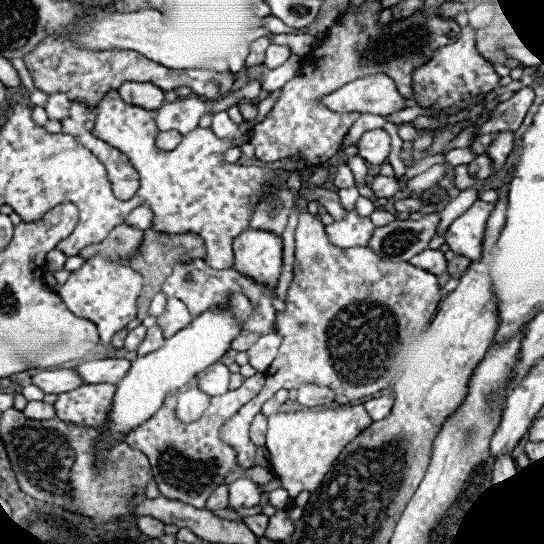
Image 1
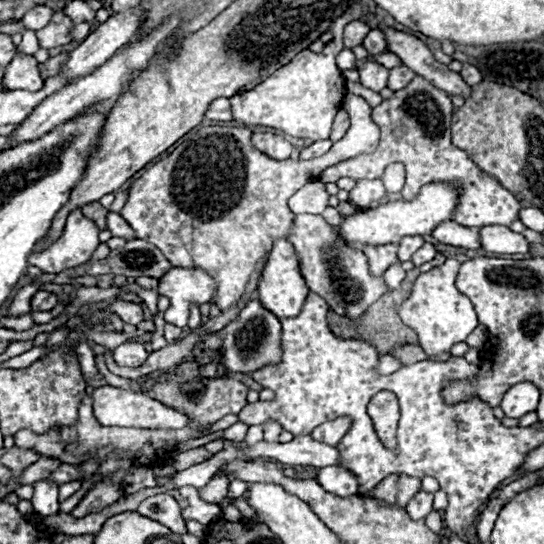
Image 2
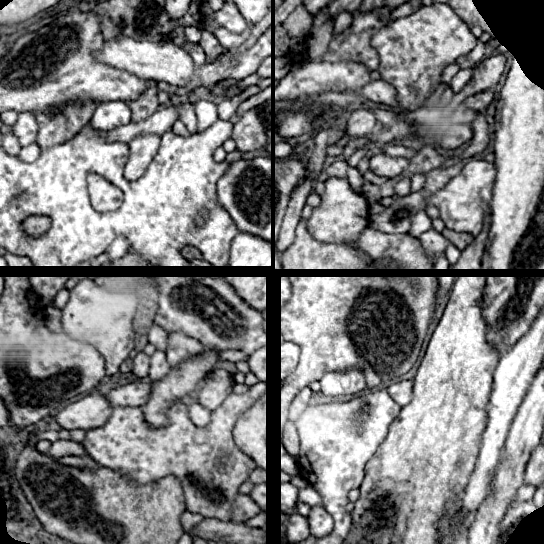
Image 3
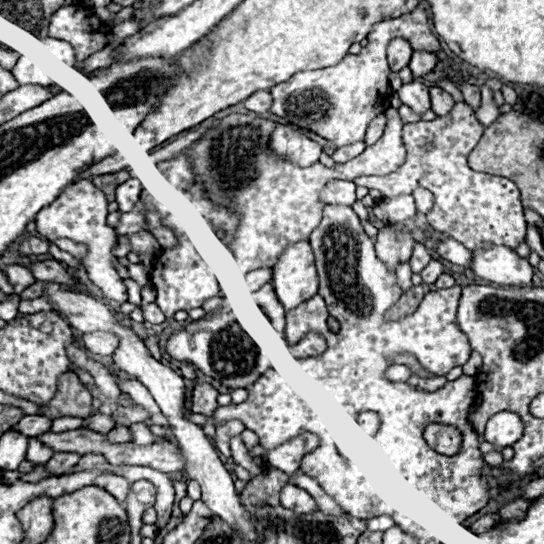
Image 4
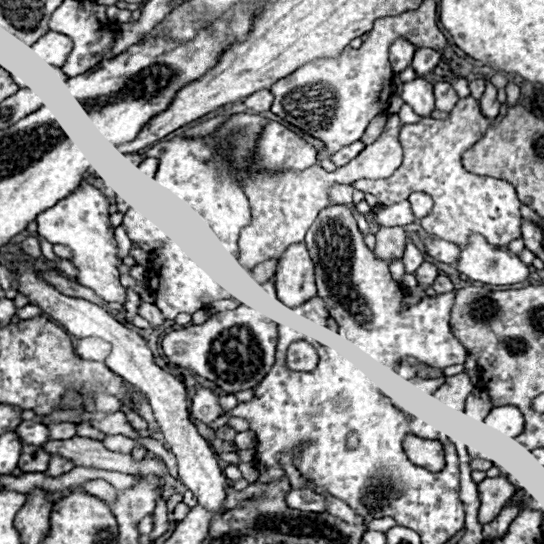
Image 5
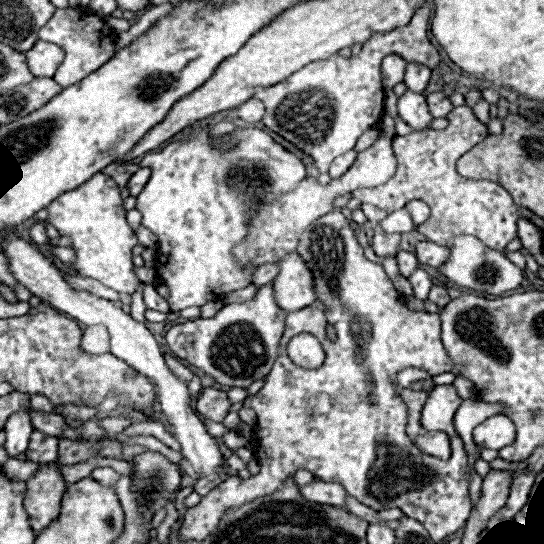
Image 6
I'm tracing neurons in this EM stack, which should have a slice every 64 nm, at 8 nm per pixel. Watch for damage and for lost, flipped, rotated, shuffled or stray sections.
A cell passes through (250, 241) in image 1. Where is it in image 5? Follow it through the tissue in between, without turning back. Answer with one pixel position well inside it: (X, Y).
(295, 282)

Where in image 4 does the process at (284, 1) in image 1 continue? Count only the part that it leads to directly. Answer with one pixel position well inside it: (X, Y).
(119, 486)

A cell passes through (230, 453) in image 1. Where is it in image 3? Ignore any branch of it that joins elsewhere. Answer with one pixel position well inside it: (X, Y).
(210, 466)

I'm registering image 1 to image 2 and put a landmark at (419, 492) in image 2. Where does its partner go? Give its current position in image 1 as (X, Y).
(60, 114)

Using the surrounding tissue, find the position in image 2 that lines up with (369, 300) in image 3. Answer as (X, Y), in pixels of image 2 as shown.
(205, 208)

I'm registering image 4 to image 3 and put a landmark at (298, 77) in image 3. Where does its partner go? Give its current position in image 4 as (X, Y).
(131, 412)

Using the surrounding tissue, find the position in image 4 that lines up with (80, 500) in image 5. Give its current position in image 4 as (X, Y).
(86, 492)

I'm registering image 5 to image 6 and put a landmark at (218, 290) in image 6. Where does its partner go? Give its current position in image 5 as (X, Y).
(211, 299)

